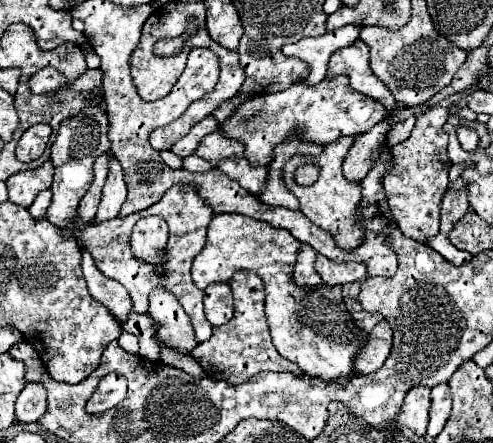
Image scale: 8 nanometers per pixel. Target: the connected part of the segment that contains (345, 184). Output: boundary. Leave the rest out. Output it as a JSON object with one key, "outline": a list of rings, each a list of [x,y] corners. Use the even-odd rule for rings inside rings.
{"outline":[[[342,136],[336,142],[330,142],[324,146],[324,152],[320,156],[314,158],[306,158],[306,156],[294,156],[286,166],[284,166],[284,182],[286,188],[300,200],[300,212],[304,216],[308,216],[316,226],[332,232],[332,236],[336,236],[336,242],[340,244],[340,248],[344,250],[352,250],[362,242],[362,228],[356,226],[356,208],[362,196],[362,186],[358,182],[348,182],[342,174],[342,160],[348,152],[348,148],[352,146],[354,136]],[[302,164],[316,164],[322,170],[322,176],[318,176],[318,180],[310,186],[302,186],[296,182],[294,172],[298,166]]]}

